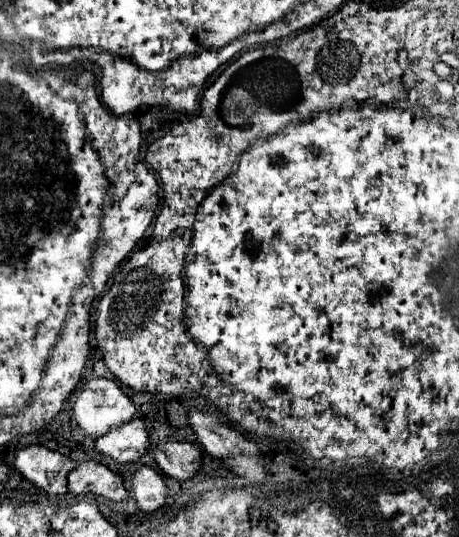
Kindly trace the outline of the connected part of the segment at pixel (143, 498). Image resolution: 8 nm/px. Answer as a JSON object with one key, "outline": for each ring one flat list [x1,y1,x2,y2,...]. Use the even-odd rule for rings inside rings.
{"outline":[[147,465,135,467,127,475,127,485,141,511,155,511,165,503,165,481,155,469]]}

